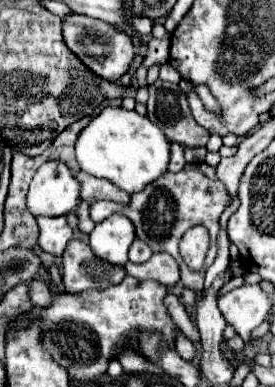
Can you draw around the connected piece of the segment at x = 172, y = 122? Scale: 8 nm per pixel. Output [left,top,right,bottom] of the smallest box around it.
[147,82,209,148]

